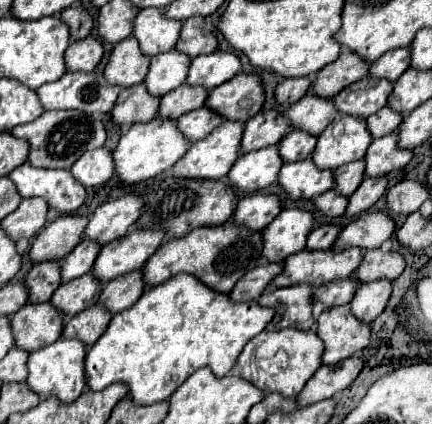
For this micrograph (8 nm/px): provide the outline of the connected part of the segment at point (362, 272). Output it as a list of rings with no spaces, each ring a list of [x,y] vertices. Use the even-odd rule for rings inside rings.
[[[370,250],[364,254],[362,266],[358,272],[354,272],[354,278],[360,282],[370,282],[378,278],[398,278],[404,272],[406,260],[400,252],[382,252],[382,250]]]

